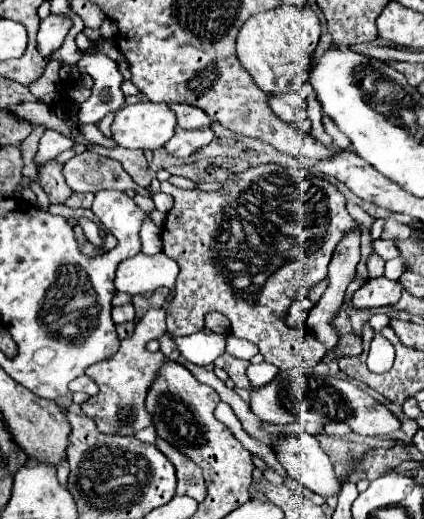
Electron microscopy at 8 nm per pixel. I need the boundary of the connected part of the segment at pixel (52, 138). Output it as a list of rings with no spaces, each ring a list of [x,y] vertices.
[[[48,129],[48,131],[44,133],[44,137],[40,139],[40,149],[38,149],[38,153],[36,153],[34,159],[36,159],[38,163],[50,161],[52,157],[60,155],[62,151],[68,151],[72,145],[74,145],[74,141],[68,139],[64,133]]]

